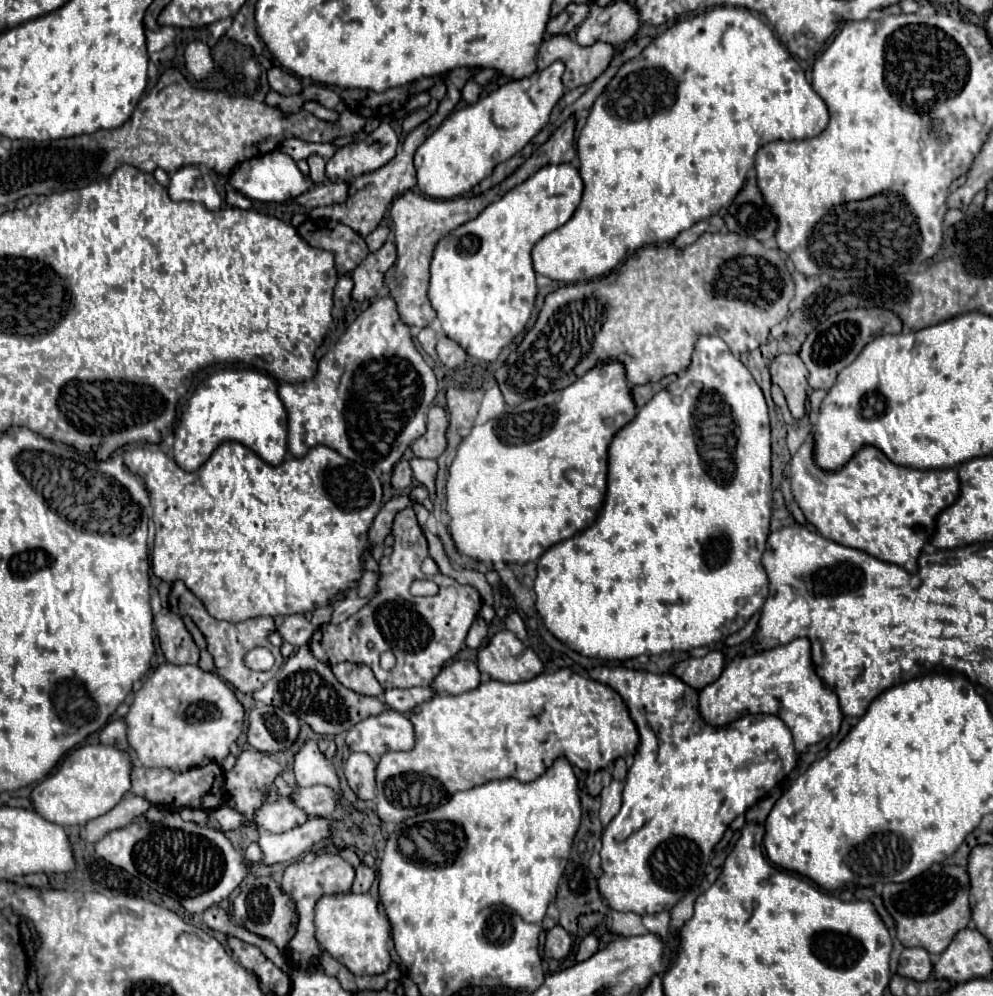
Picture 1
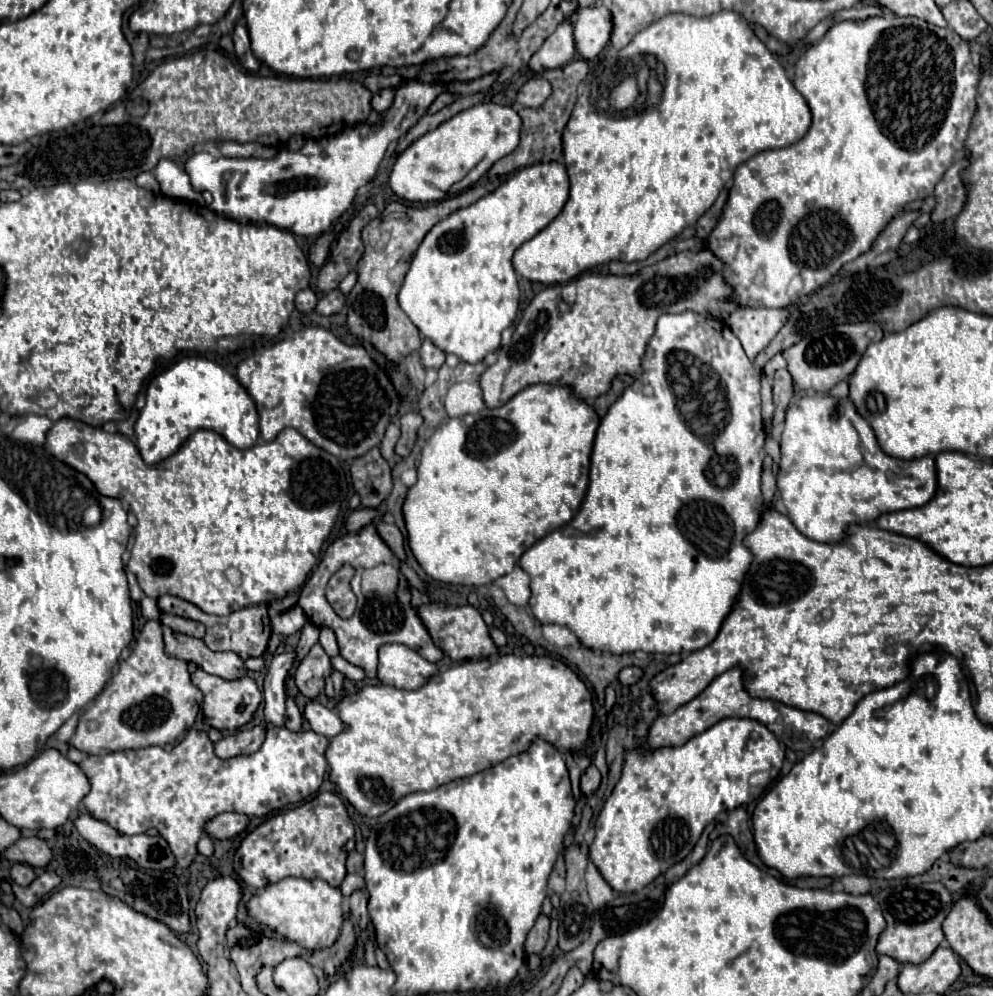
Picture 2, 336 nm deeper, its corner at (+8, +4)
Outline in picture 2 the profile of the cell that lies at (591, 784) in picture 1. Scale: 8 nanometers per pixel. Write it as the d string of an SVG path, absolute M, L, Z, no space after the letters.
M590 764L588 770L580 778L580 788L589 797L598 790L598 786L600 786L600 772L598 772L598 768L594 764Z

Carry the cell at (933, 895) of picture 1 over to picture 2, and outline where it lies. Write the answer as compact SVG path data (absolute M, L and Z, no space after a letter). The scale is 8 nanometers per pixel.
M928 882L916 888L884 888L876 900L888 924L878 938L878 954L886 954L894 960L900 960L902 964L922 964L944 940L942 922L952 908L952 894L942 884Z

